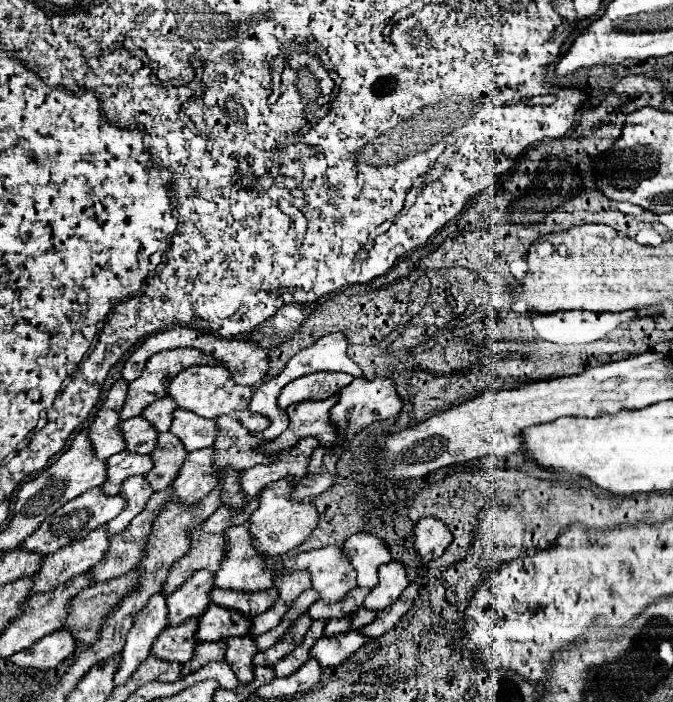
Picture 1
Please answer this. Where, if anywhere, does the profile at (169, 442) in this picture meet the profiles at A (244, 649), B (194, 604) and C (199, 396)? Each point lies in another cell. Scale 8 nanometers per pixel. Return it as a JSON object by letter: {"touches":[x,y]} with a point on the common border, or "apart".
{"A":"apart","B":"apart","C":"apart"}

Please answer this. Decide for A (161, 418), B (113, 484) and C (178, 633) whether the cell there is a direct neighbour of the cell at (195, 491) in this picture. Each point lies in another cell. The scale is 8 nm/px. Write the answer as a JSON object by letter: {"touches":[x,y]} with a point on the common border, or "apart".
{"A":"apart","B":"apart","C":"apart"}

